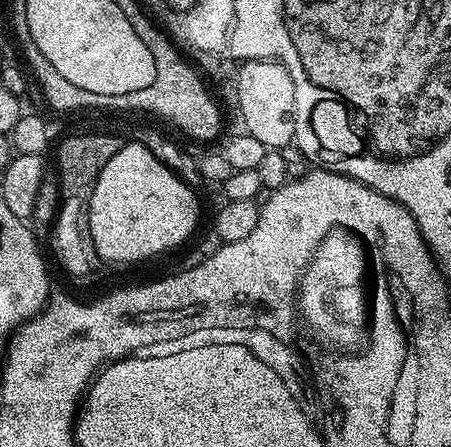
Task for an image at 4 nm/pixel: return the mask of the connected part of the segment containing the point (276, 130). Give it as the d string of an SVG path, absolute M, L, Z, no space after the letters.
M256 58L237 67L238 114L245 133L256 136L267 148L286 148L294 141L294 85L288 68L277 60Z

